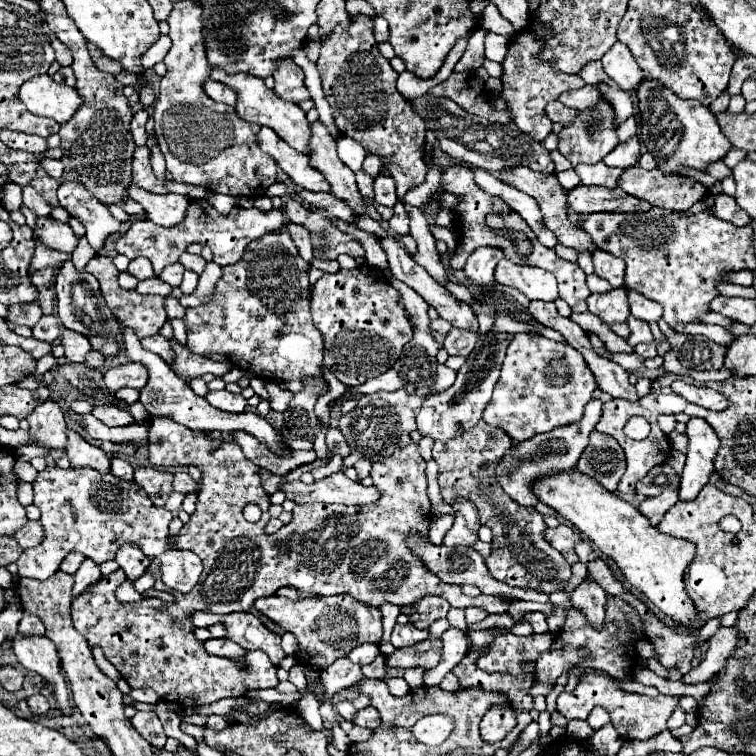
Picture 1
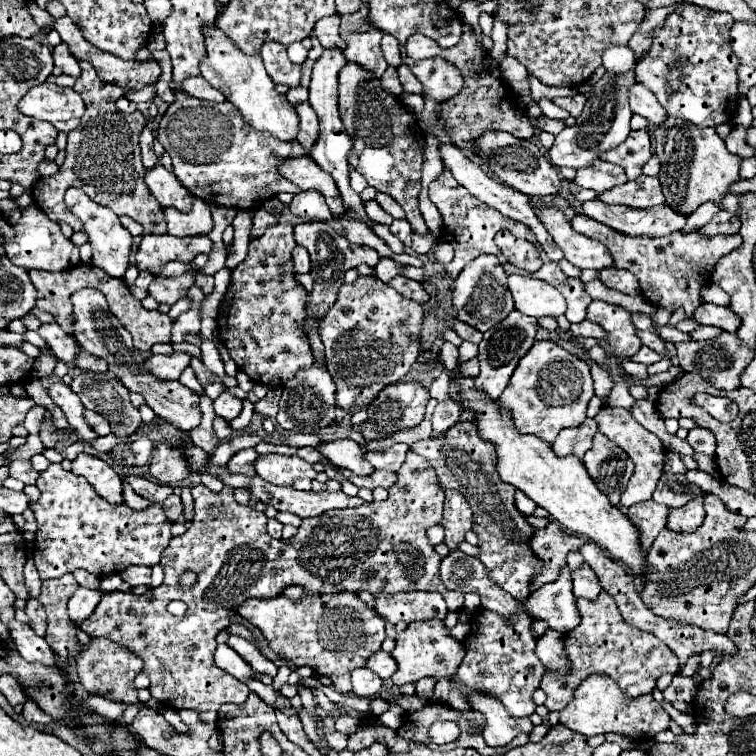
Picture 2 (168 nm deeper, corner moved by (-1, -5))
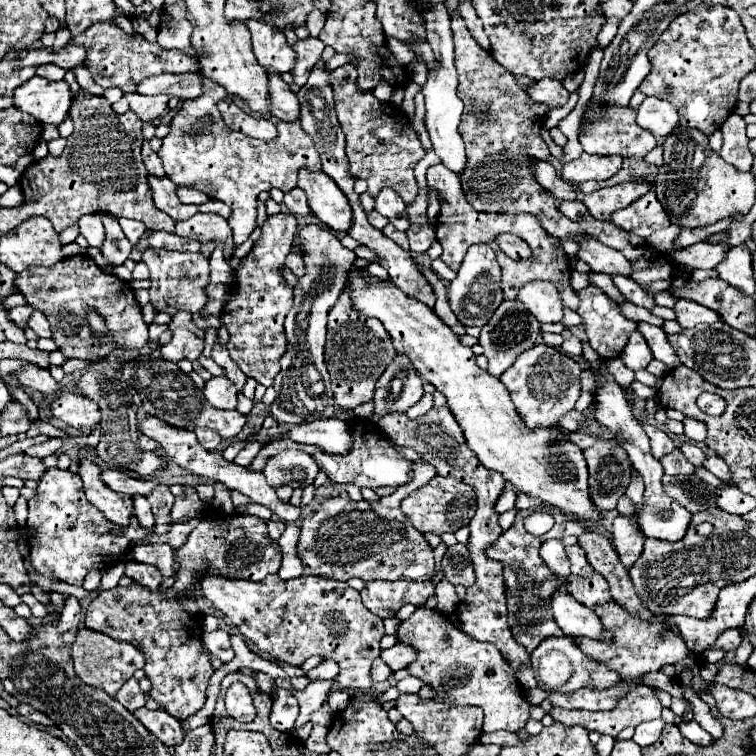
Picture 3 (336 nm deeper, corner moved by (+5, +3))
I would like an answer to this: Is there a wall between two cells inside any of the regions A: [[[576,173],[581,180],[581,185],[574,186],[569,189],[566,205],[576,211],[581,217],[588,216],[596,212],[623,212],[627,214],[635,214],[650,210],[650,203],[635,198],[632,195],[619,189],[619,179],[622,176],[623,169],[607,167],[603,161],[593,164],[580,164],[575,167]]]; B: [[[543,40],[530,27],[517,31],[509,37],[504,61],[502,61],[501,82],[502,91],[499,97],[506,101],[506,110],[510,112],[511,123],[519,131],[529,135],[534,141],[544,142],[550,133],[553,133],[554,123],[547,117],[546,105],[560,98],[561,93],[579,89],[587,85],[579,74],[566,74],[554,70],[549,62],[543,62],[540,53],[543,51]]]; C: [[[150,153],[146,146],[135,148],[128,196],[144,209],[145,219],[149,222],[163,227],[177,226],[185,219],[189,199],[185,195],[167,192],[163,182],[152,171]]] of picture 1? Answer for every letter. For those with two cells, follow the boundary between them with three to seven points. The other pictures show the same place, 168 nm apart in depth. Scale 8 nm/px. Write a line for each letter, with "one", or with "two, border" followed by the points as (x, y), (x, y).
A: two, border (581, 184), (600, 185), (618, 188)
B: one
C: two, border (131, 184), (136, 184), (149, 192), (166, 192)

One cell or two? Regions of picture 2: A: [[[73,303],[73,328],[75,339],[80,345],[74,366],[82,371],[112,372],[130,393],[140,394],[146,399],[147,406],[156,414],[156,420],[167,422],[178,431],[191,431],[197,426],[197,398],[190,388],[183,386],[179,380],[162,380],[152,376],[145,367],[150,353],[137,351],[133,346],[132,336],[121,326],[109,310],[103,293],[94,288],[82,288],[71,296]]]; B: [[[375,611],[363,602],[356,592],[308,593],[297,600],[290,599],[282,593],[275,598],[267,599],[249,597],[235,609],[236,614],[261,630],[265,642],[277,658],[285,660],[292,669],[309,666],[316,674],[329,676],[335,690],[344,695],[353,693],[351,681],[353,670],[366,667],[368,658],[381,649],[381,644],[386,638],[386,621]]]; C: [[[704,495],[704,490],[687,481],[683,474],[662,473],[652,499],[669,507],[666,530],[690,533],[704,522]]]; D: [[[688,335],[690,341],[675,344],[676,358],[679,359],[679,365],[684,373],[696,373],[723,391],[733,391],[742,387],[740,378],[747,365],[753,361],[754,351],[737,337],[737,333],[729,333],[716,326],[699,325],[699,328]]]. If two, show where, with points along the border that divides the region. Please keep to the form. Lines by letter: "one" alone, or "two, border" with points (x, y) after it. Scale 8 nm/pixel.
A: two, border (80, 347), (100, 357), (107, 364), (108, 370)
B: one
C: two, border (702, 498), (696, 496), (682, 506), (669, 507)
D: two, border (724, 331), (711, 338), (702, 340), (690, 339)

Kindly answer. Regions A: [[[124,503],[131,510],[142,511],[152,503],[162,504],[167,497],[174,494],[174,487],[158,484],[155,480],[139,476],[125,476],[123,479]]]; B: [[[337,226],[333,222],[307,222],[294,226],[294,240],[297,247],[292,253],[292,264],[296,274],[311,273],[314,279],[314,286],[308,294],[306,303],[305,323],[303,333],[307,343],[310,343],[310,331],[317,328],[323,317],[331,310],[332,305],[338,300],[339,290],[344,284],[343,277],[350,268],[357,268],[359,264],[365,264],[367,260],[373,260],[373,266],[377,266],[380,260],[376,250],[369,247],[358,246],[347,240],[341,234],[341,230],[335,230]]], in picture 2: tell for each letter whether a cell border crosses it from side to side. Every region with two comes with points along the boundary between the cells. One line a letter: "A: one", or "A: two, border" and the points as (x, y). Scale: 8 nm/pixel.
A: two, border (124, 483), (127, 483), (135, 492), (145, 497), (151, 503)
B: two, border (298, 245), (308, 253), (310, 272)

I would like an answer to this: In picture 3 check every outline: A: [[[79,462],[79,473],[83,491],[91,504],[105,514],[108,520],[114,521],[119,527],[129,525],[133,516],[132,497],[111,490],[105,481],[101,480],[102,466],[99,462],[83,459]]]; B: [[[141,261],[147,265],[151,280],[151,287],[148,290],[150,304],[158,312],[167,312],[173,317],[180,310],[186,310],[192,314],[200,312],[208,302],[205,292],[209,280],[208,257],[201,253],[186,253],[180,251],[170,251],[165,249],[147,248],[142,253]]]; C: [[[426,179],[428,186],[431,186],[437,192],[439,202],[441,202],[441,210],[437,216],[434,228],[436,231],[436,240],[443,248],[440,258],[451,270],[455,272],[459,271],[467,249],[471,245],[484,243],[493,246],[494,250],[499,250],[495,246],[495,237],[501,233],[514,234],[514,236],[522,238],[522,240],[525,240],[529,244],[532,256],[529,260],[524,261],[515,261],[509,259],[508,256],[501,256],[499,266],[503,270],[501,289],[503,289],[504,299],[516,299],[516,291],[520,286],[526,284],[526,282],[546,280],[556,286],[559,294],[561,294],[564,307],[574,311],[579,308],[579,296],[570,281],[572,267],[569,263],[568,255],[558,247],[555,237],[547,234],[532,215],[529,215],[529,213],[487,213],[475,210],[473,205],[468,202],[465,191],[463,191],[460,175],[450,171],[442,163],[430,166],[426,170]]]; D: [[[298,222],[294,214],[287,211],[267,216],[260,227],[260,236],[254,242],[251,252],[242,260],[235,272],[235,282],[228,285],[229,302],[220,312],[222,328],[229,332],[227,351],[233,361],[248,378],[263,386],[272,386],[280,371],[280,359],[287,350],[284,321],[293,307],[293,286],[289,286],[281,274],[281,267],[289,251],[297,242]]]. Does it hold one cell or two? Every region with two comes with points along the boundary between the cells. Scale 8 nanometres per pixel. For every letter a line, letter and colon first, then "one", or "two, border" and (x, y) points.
A: one
B: one
C: one
D: one

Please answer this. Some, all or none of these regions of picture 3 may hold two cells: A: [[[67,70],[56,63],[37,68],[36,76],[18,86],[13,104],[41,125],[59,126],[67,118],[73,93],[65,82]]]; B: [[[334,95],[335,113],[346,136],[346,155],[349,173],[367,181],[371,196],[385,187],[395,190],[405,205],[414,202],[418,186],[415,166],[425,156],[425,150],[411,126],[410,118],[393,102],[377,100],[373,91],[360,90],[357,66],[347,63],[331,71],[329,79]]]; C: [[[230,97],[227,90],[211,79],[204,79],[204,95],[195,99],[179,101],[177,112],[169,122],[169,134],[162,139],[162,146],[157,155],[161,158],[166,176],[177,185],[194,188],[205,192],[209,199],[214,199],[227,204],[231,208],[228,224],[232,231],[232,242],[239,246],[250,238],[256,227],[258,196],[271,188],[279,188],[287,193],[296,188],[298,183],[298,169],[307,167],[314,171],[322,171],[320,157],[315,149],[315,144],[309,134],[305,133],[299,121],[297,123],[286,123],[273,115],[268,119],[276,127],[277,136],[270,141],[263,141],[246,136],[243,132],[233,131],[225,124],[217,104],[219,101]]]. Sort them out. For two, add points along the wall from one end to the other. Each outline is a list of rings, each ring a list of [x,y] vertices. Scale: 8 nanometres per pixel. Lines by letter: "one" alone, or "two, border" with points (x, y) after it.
A: two, border (36, 75), (41, 75), (51, 80), (63, 80)
B: one
C: one

